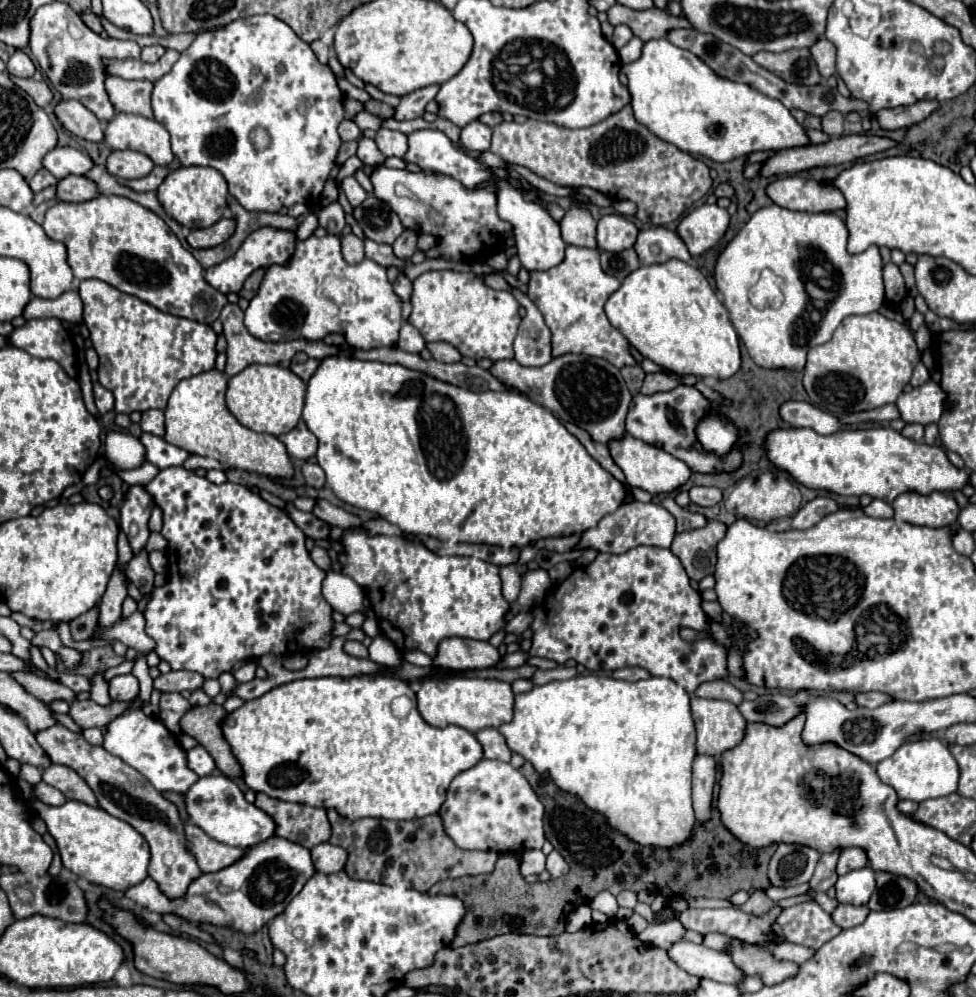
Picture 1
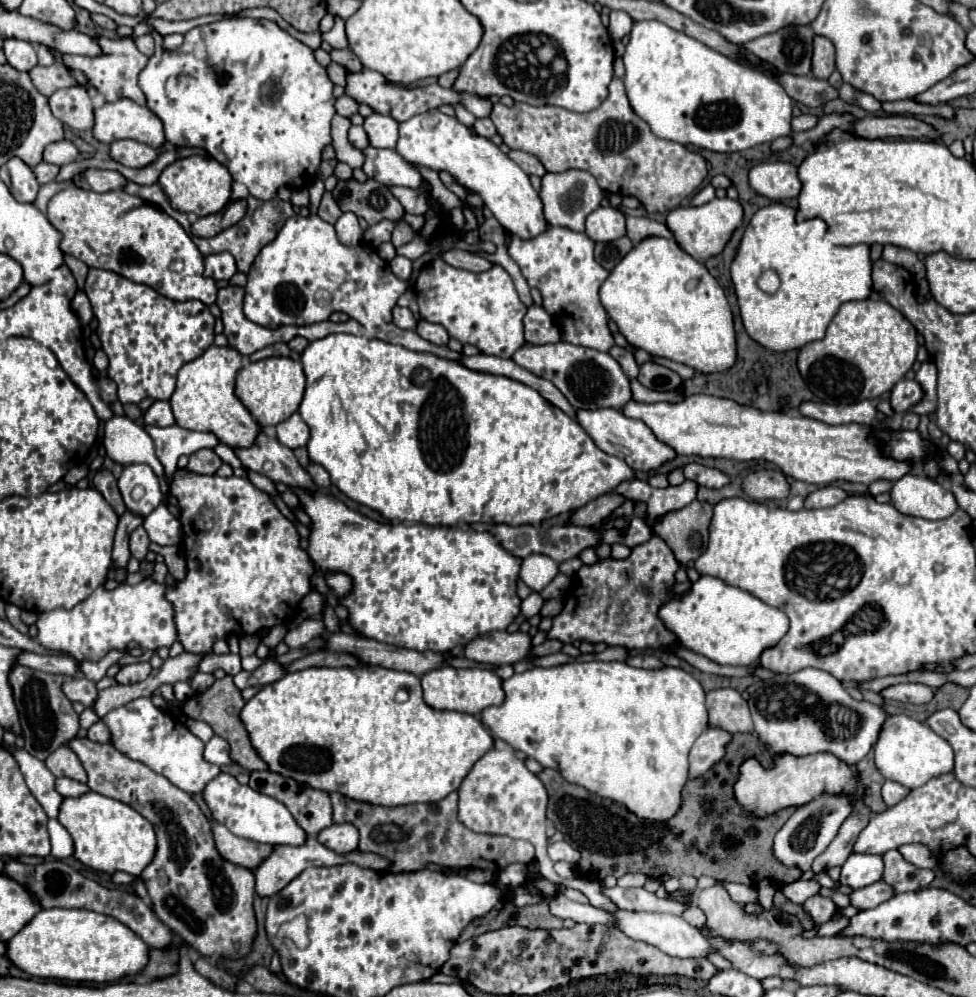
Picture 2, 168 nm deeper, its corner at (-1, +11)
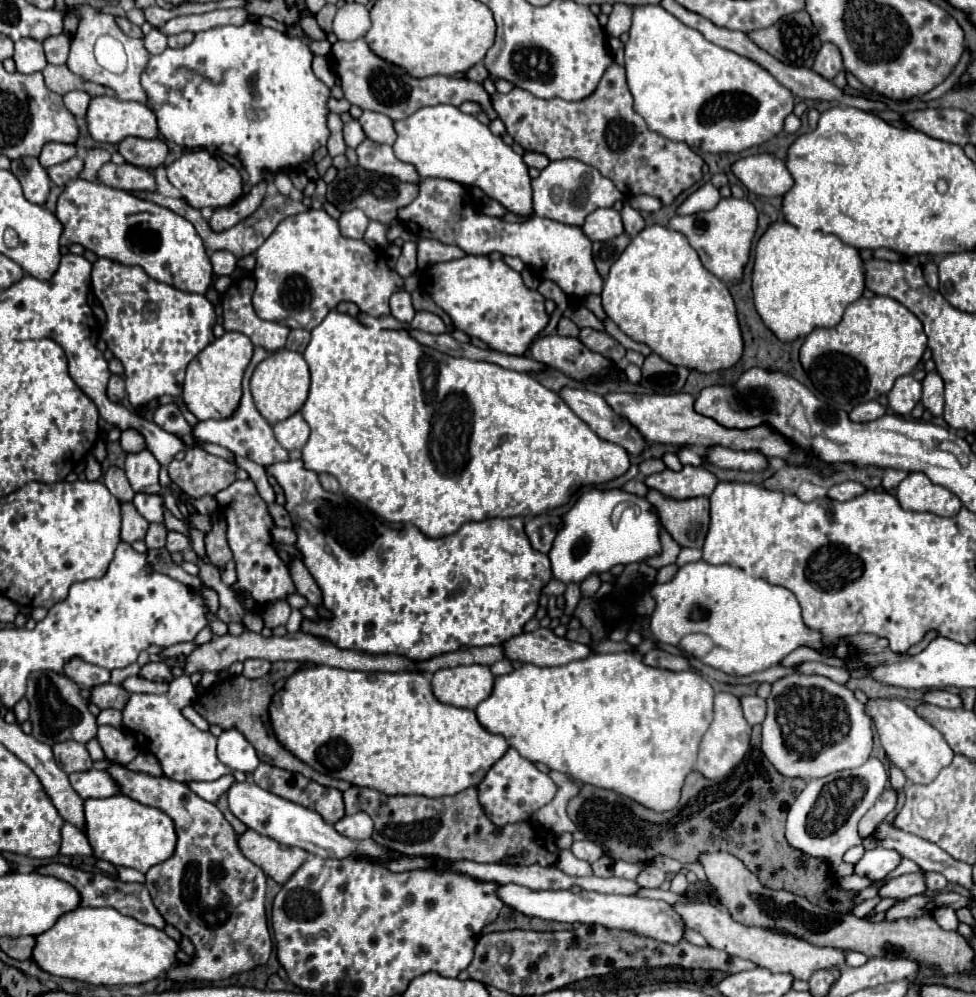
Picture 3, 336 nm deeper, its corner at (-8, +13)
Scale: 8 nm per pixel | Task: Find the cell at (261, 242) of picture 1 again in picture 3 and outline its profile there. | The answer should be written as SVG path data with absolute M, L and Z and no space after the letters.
M213 251L211 253L211 265L215 275L231 275L237 267L237 259L229 251Z

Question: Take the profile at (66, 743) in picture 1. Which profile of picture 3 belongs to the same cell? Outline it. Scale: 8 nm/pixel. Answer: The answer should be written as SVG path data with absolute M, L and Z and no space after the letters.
M113 763L113 767L107 769L113 779L117 781L119 789L123 795L145 803L159 807L165 811L173 821L177 829L177 849L171 859L151 867L145 877L145 887L151 893L151 899L157 907L157 911L163 915L163 919L177 927L183 935L187 935L193 941L195 947L195 959L191 959L185 965L175 965L165 979L169 981L221 981L229 979L231 975L251 971L259 965L265 965L269 955L271 955L271 935L267 927L267 917L265 912L265 895L267 877L261 867L251 863L239 849L237 845L237 833L233 827L227 823L223 813L209 801L203 801L197 797L185 783L167 779L167 777L151 777L145 773L133 773L125 769L123 765Z

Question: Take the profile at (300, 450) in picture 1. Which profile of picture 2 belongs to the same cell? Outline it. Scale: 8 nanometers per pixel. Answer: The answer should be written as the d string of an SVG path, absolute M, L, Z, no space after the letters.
M294 413L292 417L288 417L286 421L276 425L276 435L278 441L290 449L298 449L304 447L310 441L310 429L306 427L306 423L302 421L300 413Z

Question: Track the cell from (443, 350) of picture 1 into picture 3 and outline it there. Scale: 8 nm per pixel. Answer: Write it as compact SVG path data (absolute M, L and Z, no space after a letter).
M417 311L413 321L409 323L409 329L421 329L425 333L445 333L447 327L435 313L429 311Z

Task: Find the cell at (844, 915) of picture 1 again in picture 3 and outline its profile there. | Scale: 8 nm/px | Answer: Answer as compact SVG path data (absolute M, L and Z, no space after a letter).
M917 871L911 875L901 875L897 879L891 879L887 885L881 887L879 895L881 897L897 897L897 899L907 899L913 895L923 895L927 891L925 885L925 871Z

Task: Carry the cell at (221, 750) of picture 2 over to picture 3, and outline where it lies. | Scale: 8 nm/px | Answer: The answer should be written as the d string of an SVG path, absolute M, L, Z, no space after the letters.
M229 729L219 735L217 757L229 769L243 773L255 771L255 767L261 763L253 745L237 729Z

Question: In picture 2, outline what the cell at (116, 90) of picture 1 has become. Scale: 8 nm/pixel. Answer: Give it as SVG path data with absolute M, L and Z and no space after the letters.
M96 37L100 43L104 55L100 57L82 57L82 55L64 55L64 63L68 69L80 69L86 73L88 81L106 97L106 101L118 101L120 97L128 97L136 101L138 105L146 105L146 97L142 89L138 87L138 75L146 67L148 57L142 55L132 39L106 39L106 37Z

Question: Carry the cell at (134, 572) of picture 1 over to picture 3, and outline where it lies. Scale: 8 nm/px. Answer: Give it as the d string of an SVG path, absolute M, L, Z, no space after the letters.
M121 503L121 513L123 513L123 525L121 525L121 539L127 543L133 543L137 539L145 539L145 531L149 523L145 517L141 517L135 509L133 503Z

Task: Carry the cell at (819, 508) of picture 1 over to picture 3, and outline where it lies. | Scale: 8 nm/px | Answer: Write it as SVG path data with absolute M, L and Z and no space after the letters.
M845 481L845 483L839 483L839 485L833 485L827 493L827 497L835 499L835 501L849 501L861 493L865 493L867 487L863 483L857 483L857 481Z

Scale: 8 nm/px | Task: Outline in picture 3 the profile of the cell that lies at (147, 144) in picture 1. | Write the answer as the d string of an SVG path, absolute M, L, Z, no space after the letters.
M93 97L89 101L85 119L91 137L99 143L119 143L127 135L143 137L143 139L153 139L159 135L155 113L147 105L133 103L133 101L119 101L117 97Z

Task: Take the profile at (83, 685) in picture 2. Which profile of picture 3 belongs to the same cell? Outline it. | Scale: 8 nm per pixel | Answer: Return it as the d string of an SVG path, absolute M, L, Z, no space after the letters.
M105 683L91 689L91 703L95 703L99 709L123 709L125 701L129 701L129 693L121 685Z

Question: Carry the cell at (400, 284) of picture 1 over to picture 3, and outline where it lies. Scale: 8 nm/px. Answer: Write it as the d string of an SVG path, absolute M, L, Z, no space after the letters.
M407 241L401 249L401 257L395 265L395 271L401 277L409 277L415 273L415 269L417 269L417 245L413 241Z

